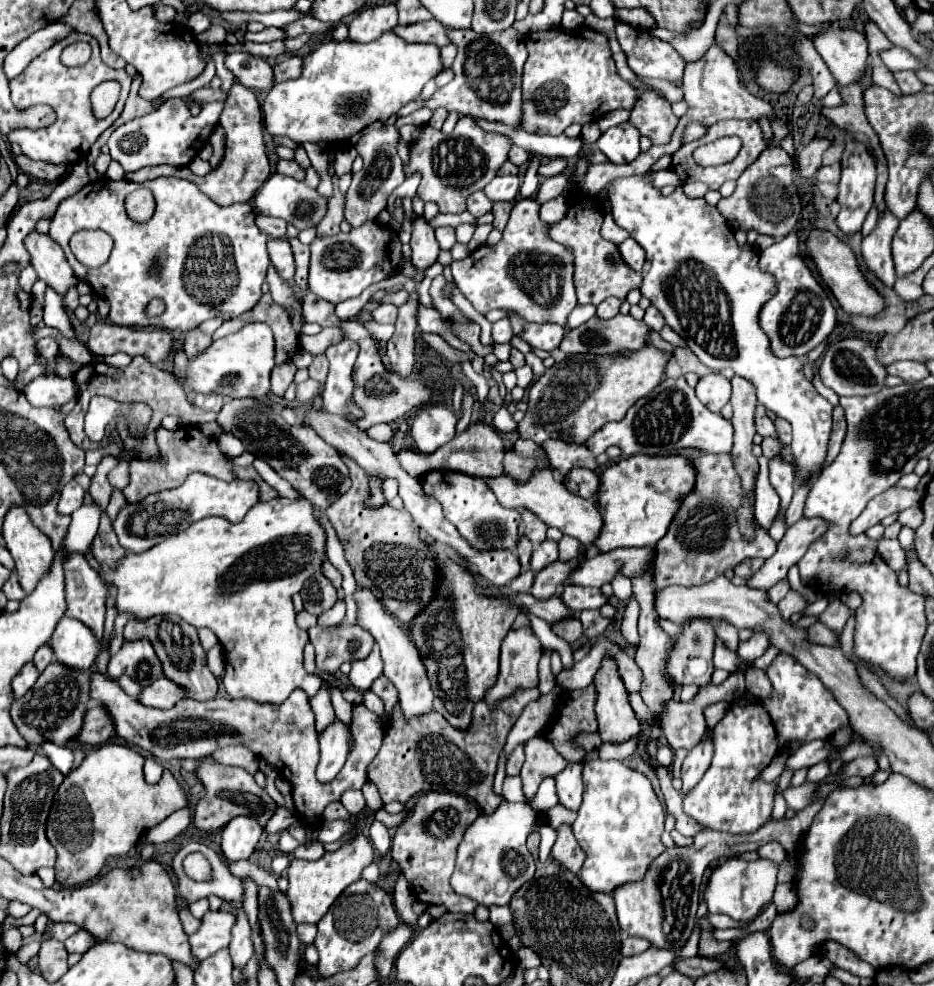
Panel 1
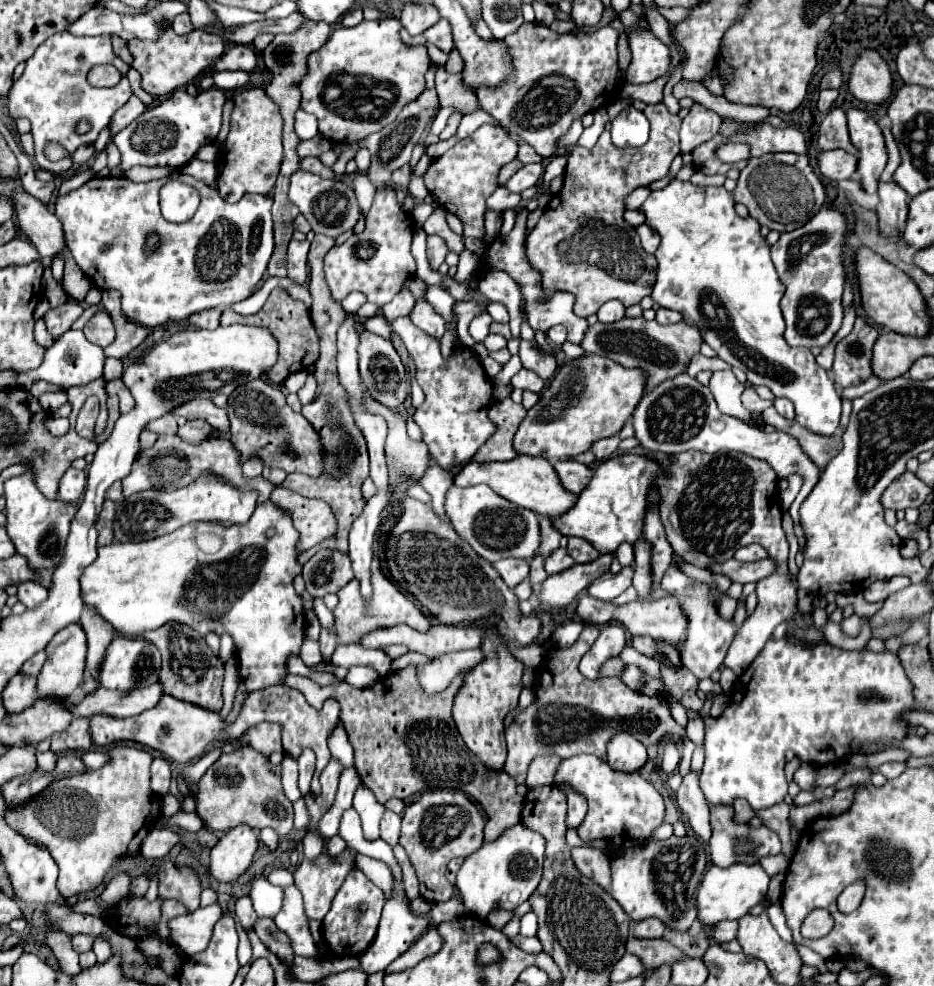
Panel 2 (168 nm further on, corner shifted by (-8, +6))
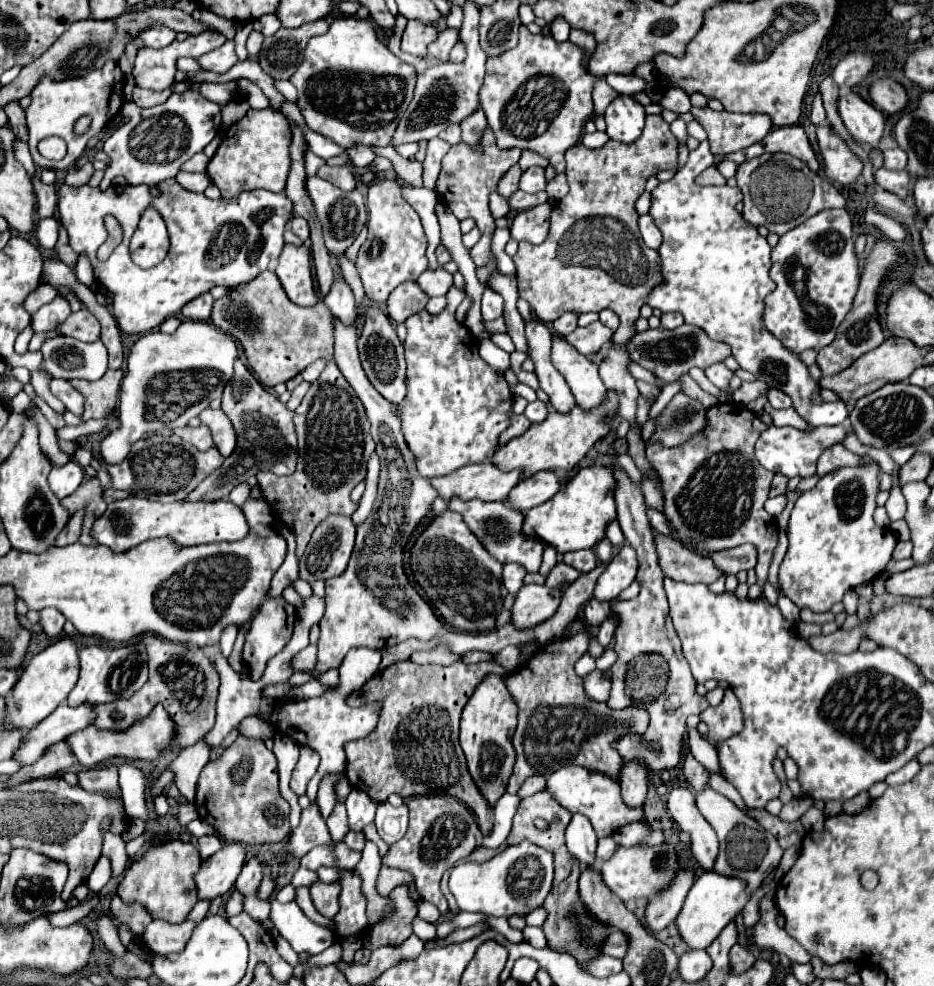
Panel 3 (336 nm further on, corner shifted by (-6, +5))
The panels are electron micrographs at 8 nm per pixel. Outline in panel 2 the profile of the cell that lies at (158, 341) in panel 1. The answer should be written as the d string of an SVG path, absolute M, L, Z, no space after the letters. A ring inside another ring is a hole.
M99 309L89 321L87 321L87 325L83 327L83 333L85 333L85 337L91 341L91 343L95 343L95 345L99 345L99 347L107 347L107 345L111 345L113 341L115 341L115 327L113 327L113 321L111 321L111 317L109 317L109 313L105 311L105 309Z

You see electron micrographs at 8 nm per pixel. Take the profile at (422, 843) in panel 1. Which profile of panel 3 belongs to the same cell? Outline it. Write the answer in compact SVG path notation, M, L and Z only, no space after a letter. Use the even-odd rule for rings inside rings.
M415 796L407 806L409 828L399 842L389 846L389 852L383 856L383 864L411 872L421 898L435 904L441 914L447 914L447 900L439 890L441 876L445 870L451 870L459 860L465 860L475 848L479 848L483 834L471 810L451 796Z

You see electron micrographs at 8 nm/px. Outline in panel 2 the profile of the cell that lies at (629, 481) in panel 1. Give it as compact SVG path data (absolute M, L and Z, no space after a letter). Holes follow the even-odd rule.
M613 455L601 461L587 489L579 495L575 507L555 519L555 527L569 537L587 539L599 553L615 553L615 549L627 541L635 543L641 537L645 513L649 509L649 493L659 491L659 481L667 477L663 465L645 455Z

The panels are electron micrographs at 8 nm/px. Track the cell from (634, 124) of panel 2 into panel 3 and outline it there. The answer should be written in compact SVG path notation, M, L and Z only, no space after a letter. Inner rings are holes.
M617 94L605 112L607 134L619 142L633 142L641 136L645 122L645 108L627 94Z

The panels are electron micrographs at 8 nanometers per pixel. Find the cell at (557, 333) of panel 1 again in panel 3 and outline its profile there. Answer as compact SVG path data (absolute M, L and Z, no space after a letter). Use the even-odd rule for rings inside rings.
M561 314L561 318L557 318L557 322L553 322L553 330L561 336L571 334L577 328L577 314Z

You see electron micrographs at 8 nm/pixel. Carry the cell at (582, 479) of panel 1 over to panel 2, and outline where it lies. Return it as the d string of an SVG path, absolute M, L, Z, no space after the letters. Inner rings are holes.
M565 459L565 461L555 461L555 471L563 483L563 487L575 495L579 495L591 481L593 469L585 463L573 461L573 459Z

